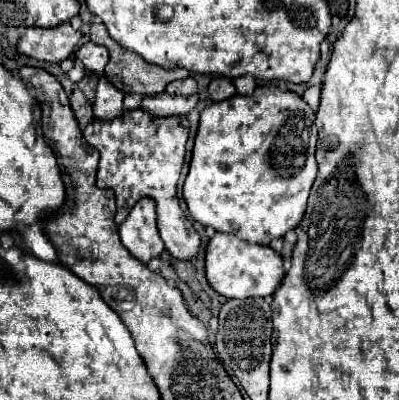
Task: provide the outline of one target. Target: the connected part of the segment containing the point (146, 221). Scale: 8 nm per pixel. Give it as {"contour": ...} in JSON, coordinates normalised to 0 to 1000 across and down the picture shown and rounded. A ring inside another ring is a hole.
{"contour":[[[348,500],[333,515],[313,555],[298,565],[298,590],[308,615],[358,660],[404,640],[414,615],[404,610],[404,590],[393,590],[383,500]]]}

